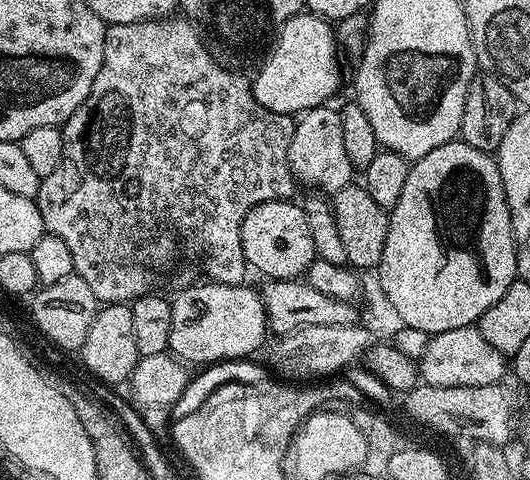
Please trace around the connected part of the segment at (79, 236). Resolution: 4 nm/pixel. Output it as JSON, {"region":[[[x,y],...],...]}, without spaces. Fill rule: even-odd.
{"region":[[[159,19],[112,24],[105,34],[105,54],[101,70],[97,70],[93,90],[89,90],[85,102],[81,102],[67,123],[62,125],[61,162],[53,174],[40,179],[37,203],[43,227],[50,235],[61,238],[65,246],[69,246],[73,253],[74,275],[85,278],[89,290],[93,290],[93,294],[103,304],[122,304],[154,293],[163,275],[179,259],[188,260],[191,264],[199,264],[204,260],[208,270],[215,275],[212,277],[216,284],[242,284],[248,279],[246,276],[249,273],[245,250],[241,246],[241,222],[245,222],[245,214],[249,214],[249,210],[261,202],[290,200],[296,195],[297,181],[289,166],[289,142],[293,142],[294,129],[295,120],[292,117],[265,110],[265,106],[261,106],[261,102],[257,102],[251,93],[251,87],[244,87],[243,81],[216,68],[200,47],[196,33],[187,24],[163,24]]]}

